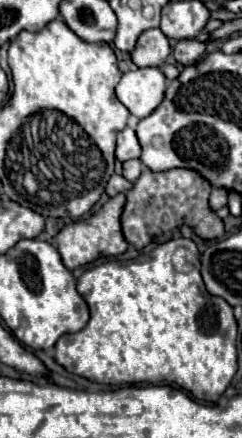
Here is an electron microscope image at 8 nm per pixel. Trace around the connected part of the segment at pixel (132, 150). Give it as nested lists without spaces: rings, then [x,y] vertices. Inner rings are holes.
[[[126,127],[124,131],[118,133],[118,139],[116,139],[116,159],[128,161],[128,159],[138,159],[138,157],[140,157],[138,137],[130,127]]]

